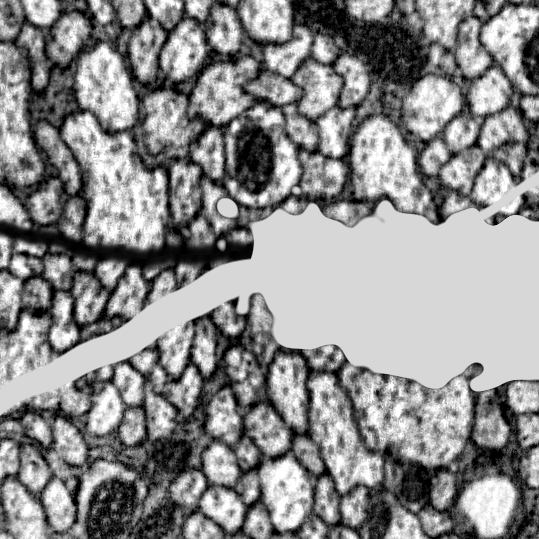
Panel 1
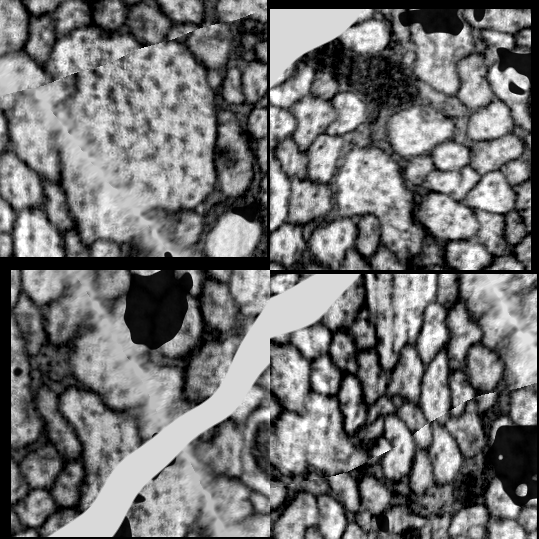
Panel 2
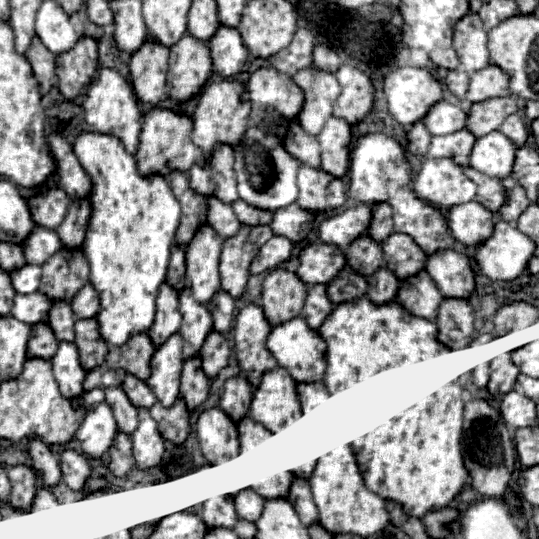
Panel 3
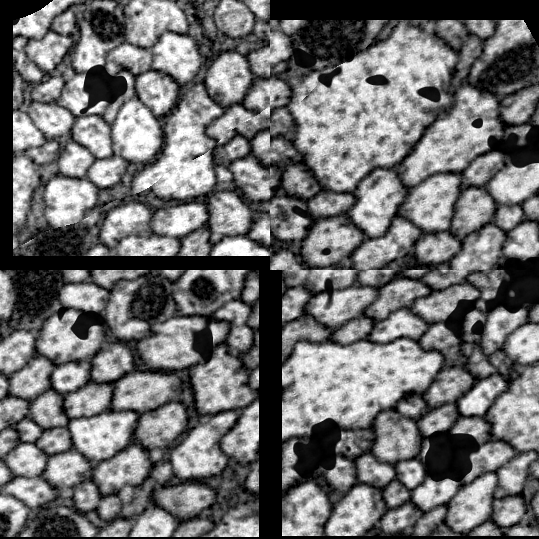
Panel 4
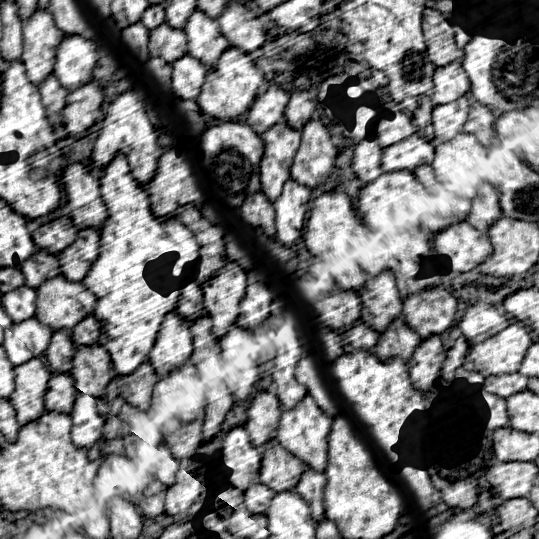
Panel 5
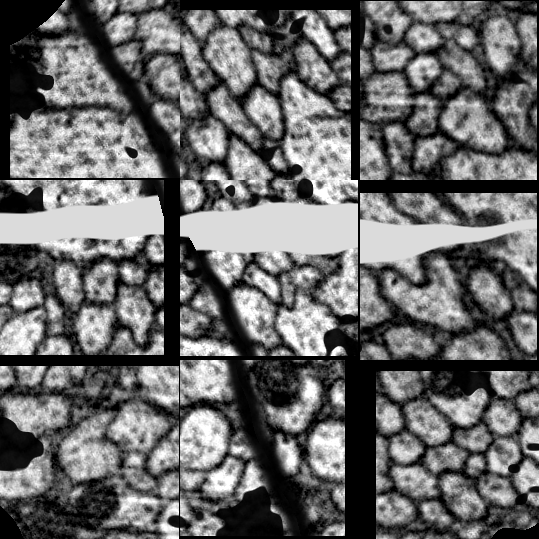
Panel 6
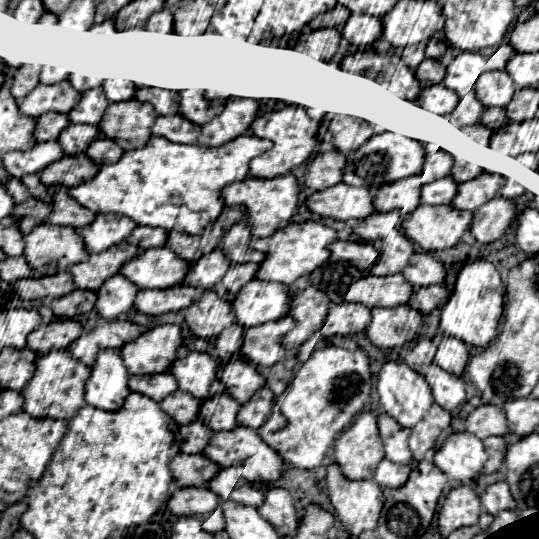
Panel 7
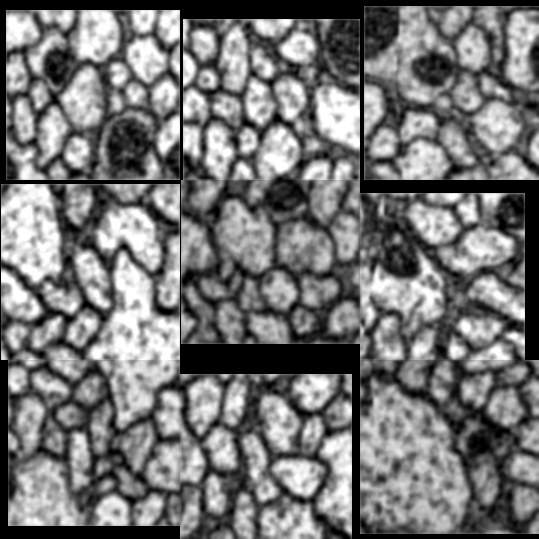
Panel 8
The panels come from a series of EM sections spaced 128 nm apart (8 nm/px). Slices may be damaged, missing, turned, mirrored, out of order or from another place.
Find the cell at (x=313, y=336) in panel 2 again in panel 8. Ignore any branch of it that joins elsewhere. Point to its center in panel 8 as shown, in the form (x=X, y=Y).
(x=53, y=390)

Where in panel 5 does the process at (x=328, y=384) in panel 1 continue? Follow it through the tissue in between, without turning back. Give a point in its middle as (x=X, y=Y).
(x=368, y=508)

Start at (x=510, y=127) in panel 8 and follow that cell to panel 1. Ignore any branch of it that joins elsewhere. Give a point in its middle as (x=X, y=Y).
(x=496, y=188)

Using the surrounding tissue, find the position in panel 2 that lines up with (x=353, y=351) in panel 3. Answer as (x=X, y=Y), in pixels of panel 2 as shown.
(x=104, y=93)

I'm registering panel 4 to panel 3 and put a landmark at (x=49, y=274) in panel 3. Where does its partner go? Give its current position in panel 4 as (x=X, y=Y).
(x=386, y=456)

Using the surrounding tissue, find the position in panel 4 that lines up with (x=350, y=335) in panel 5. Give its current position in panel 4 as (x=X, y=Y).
(x=296, y=158)

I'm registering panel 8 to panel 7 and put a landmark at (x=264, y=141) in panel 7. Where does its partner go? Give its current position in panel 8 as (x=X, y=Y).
(x=119, y=234)

